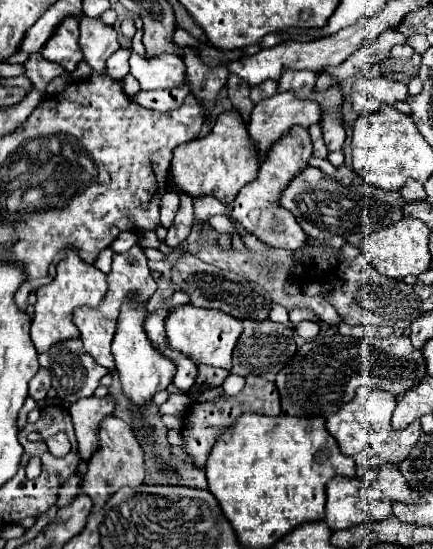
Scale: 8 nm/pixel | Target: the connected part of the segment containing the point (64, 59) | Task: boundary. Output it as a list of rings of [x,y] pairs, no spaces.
[[[74,17],[66,19],[58,31],[48,39],[46,47],[42,49],[42,57],[60,63],[66,73],[74,73],[78,63],[82,61],[82,49],[78,47],[78,21]]]

